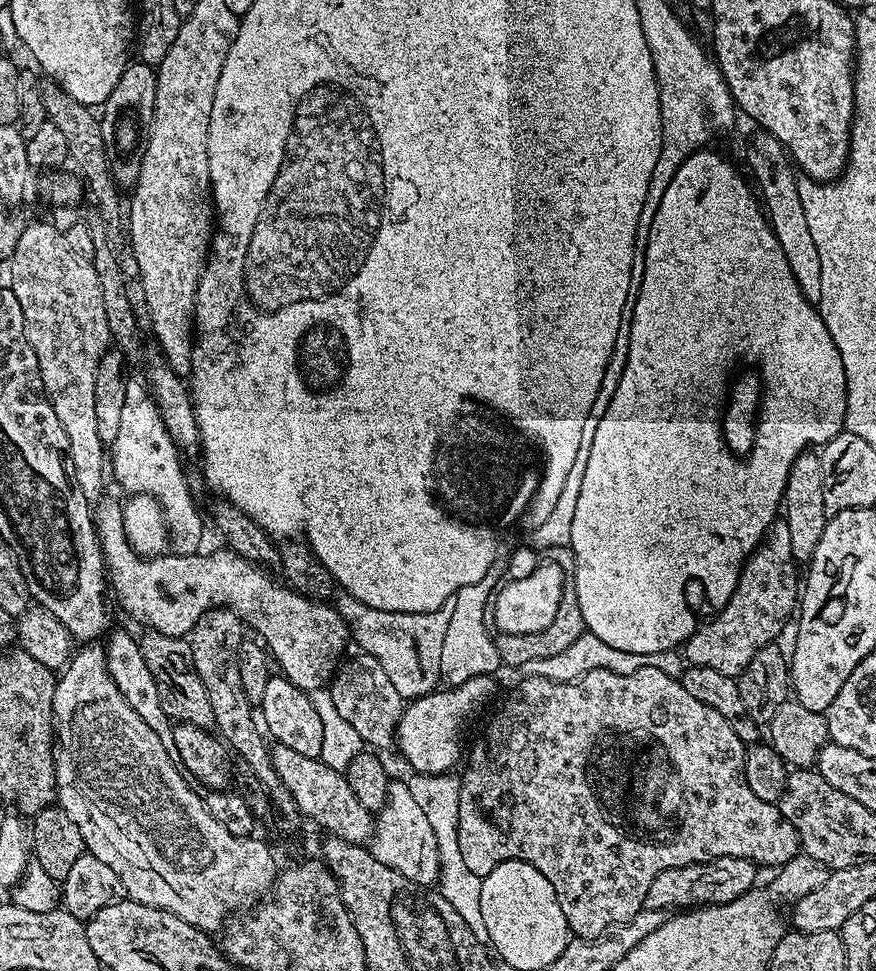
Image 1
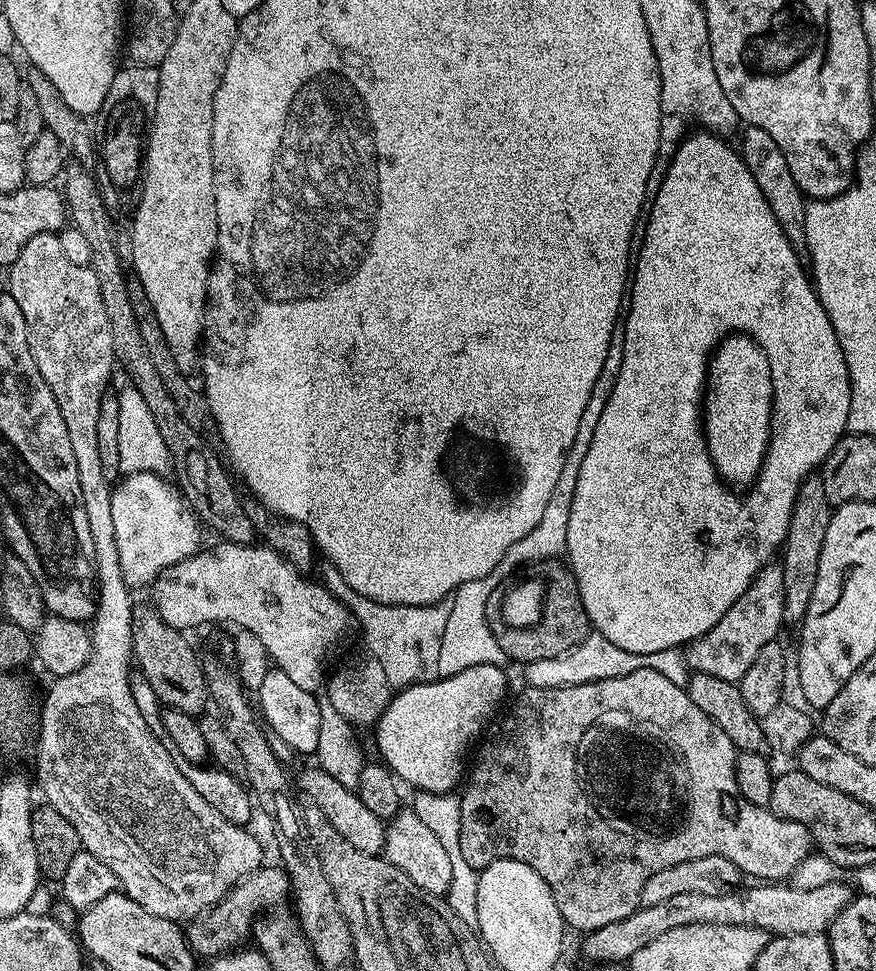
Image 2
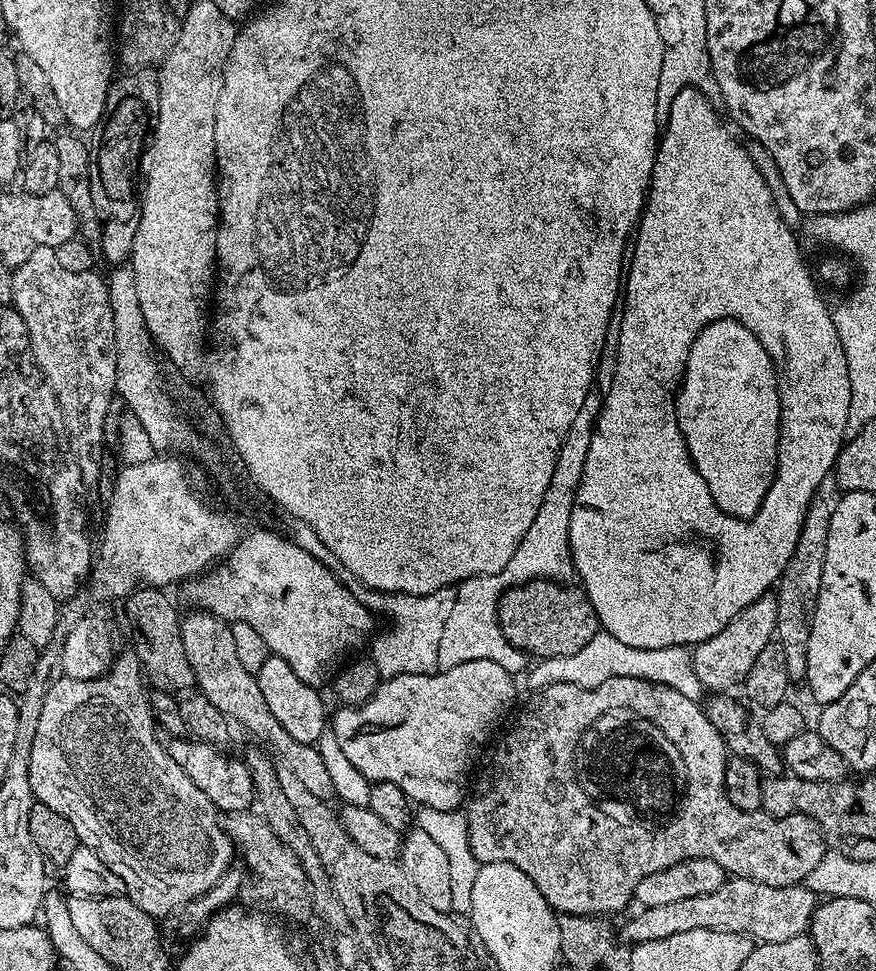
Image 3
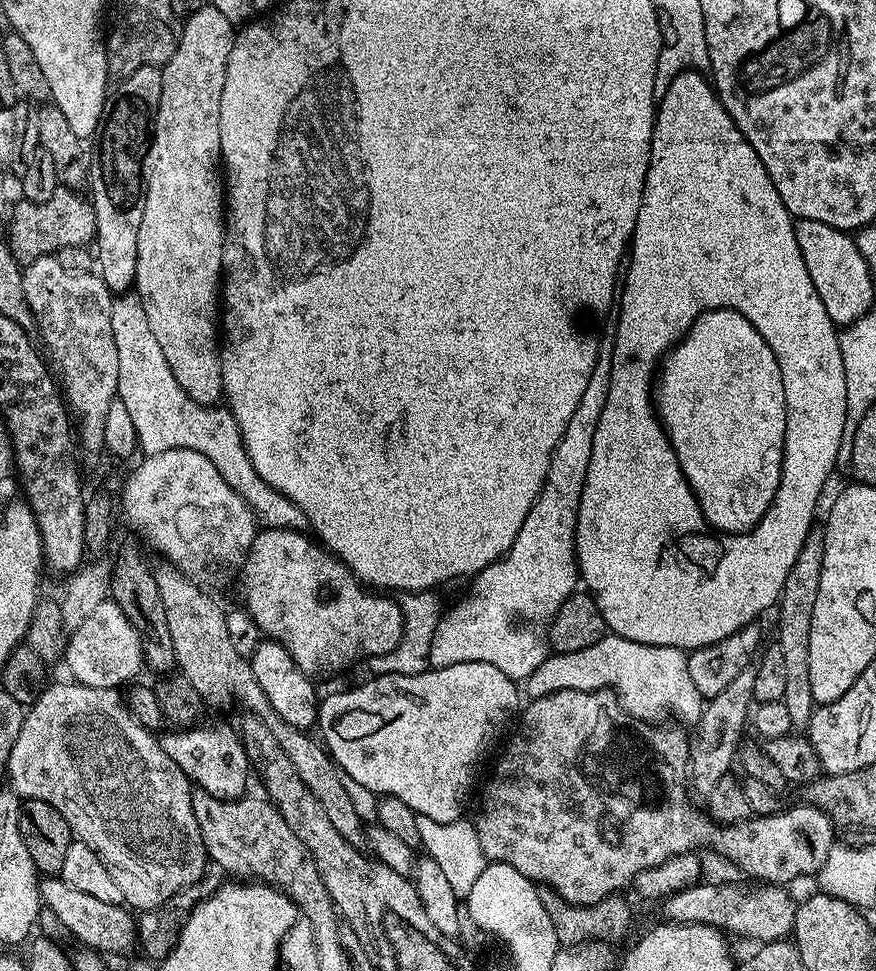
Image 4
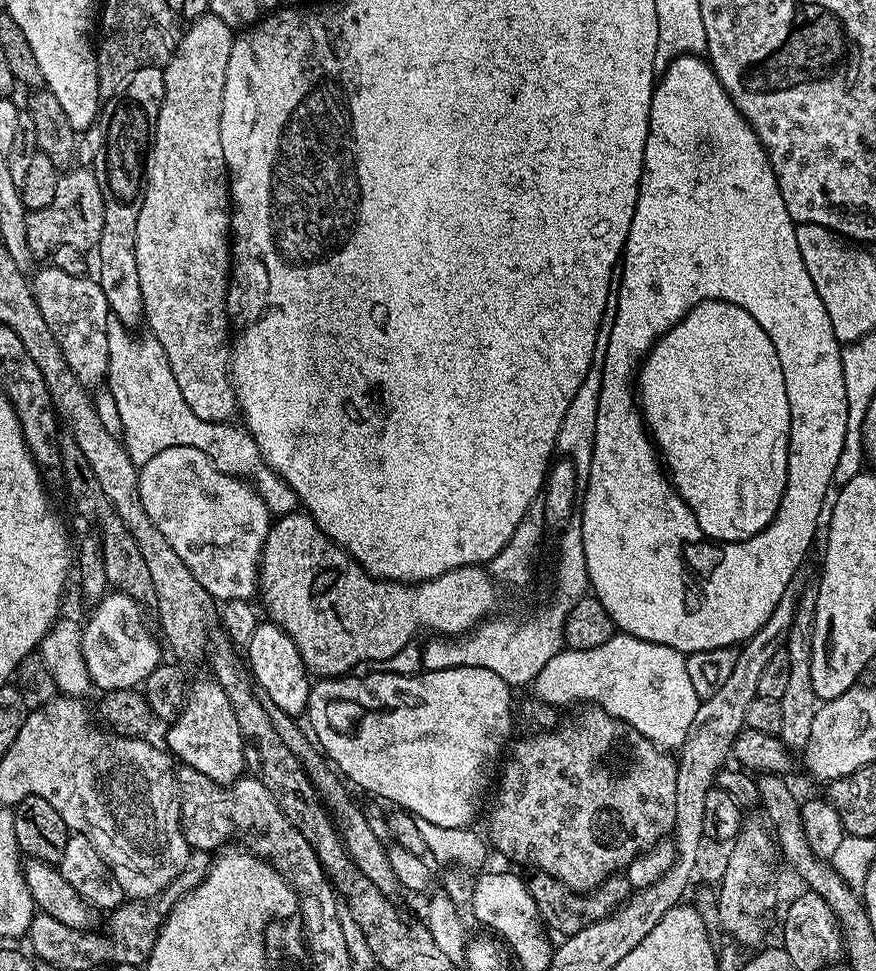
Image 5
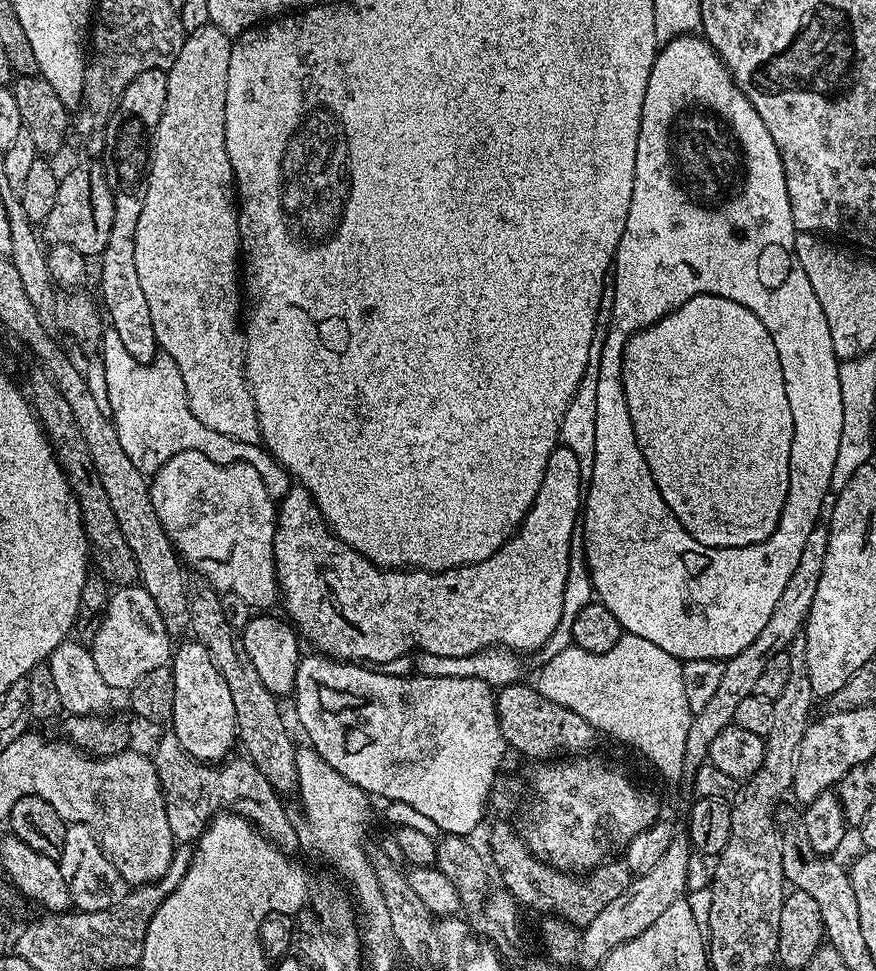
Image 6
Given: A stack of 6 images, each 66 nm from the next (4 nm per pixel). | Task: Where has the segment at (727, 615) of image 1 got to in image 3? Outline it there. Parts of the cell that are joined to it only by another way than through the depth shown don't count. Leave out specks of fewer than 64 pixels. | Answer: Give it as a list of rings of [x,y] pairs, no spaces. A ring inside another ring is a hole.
[[[775,595],[759,596],[746,610],[742,610],[714,638],[706,638],[691,649],[694,674],[698,674],[698,682],[712,694],[724,694],[732,687],[743,685],[746,674],[750,674],[750,666],[754,666],[758,654],[772,641],[776,634],[778,622],[778,606]]]

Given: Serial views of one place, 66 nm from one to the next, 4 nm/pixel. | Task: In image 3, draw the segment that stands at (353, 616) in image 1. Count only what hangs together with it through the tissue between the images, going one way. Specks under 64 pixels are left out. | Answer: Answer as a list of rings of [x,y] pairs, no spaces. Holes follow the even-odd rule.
[[[268,506],[256,513],[254,520],[259,527],[271,529],[285,536],[287,540],[293,540],[298,546],[302,546],[302,550],[306,550],[306,554],[314,554],[314,558],[318,558],[318,562],[322,562],[323,566],[354,594],[354,598],[357,598],[362,606],[371,610],[373,615],[388,620],[386,630],[381,629],[370,644],[371,662],[379,670],[383,679],[402,674],[425,676],[438,670],[439,639],[442,638],[442,629],[446,626],[447,615],[451,613],[455,605],[457,598],[455,585],[443,587],[442,590],[432,591],[426,595],[398,595],[374,591],[361,584],[360,580],[354,578],[350,570],[346,570],[342,562],[338,561],[330,550],[326,550],[326,542],[322,542],[322,538],[318,538],[318,534],[314,534],[314,530],[310,530],[310,526],[302,522],[302,518],[290,514],[285,508]]]

